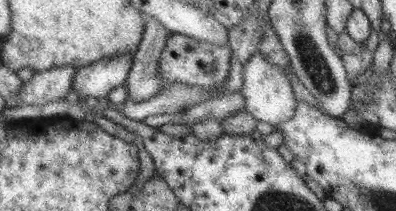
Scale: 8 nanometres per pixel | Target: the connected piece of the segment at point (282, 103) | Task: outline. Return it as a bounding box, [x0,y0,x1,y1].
[242,52,296,127]

